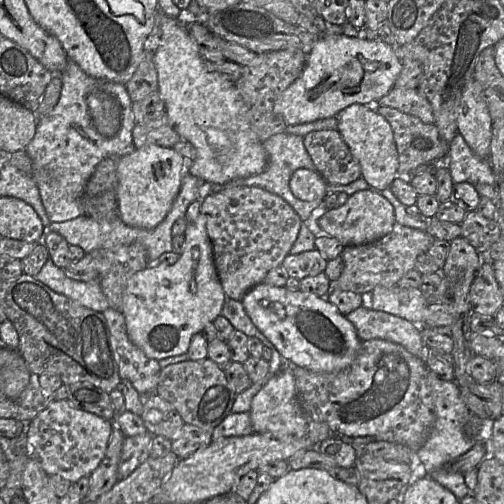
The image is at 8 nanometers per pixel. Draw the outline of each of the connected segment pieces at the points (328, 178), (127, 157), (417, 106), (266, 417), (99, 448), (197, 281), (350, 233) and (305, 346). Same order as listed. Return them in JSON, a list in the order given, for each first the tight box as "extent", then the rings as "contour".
[{"extent":[303,129,361,185],"contour":[[[337,129],[309,132],[303,142],[326,183],[347,185],[361,177],[361,166]]]},{"extent":[117,144,188,228],"contour":[[[149,144],[124,154],[117,167],[117,206],[121,220],[131,227],[155,228],[171,210],[184,173],[188,173],[187,161],[173,147]]]},{"extent":[375,86,435,124],"contour":[[[394,86],[388,94],[375,102],[378,106],[389,106],[418,117],[426,124],[435,124],[435,116],[428,99],[419,89]]]},{"extent":[249,368,309,437],"contour":[[[282,368],[271,375],[254,396],[249,410],[253,432],[271,433],[275,437],[303,437],[307,435],[309,418],[300,406],[295,377],[290,368]]]},{"extent":[26,400,113,483],"contour":[[[53,400],[26,424],[26,437],[32,453],[48,474],[58,474],[70,483],[89,475],[103,459],[113,422],[77,409],[66,400]]]},{"extent":[121,201,227,360],"contour":[[[194,201],[187,208],[185,247],[178,261],[138,271],[126,285],[121,312],[127,334],[149,358],[161,360],[185,354],[192,337],[221,314],[227,298],[215,267],[201,204],[202,201]]]},{"extent":[318,190,395,246],"contour":[[[360,190],[349,196],[344,205],[325,211],[318,219],[321,233],[330,235],[345,246],[356,246],[374,242],[393,229],[395,211],[391,202],[374,190]]]},{"extent":[241,282,361,372],"contour":[[[265,282],[251,288],[241,303],[254,325],[275,346],[283,361],[314,372],[348,368],[361,348],[354,325],[326,297],[291,291]]]}]

